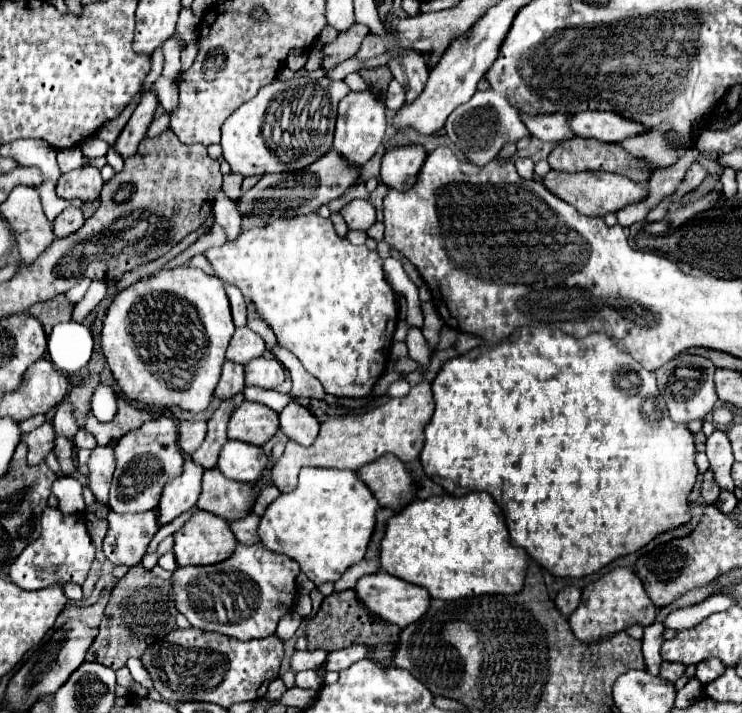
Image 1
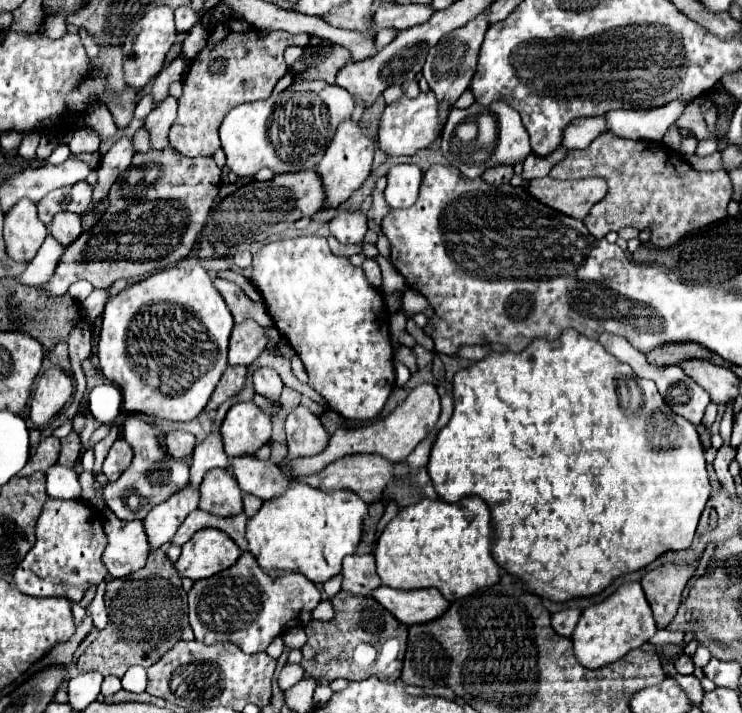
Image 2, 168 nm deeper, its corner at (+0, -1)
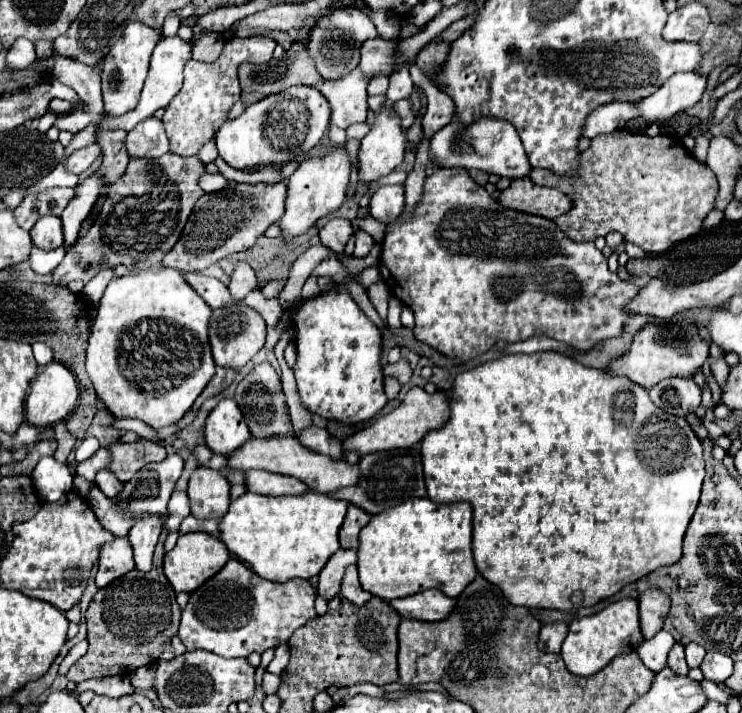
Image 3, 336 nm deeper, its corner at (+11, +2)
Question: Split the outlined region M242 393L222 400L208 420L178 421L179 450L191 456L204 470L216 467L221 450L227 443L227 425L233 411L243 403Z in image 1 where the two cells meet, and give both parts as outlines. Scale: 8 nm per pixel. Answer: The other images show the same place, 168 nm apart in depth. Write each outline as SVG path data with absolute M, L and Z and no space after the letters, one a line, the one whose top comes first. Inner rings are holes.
M238 393L231 399L222 400L219 408L208 419L207 431L204 441L197 446L197 450L192 453L192 460L196 465L203 467L204 470L216 467L221 450L227 443L227 425L233 411L243 403L242 393Z
M208 420L178 421L179 450L186 456L191 456L197 446L204 441Z

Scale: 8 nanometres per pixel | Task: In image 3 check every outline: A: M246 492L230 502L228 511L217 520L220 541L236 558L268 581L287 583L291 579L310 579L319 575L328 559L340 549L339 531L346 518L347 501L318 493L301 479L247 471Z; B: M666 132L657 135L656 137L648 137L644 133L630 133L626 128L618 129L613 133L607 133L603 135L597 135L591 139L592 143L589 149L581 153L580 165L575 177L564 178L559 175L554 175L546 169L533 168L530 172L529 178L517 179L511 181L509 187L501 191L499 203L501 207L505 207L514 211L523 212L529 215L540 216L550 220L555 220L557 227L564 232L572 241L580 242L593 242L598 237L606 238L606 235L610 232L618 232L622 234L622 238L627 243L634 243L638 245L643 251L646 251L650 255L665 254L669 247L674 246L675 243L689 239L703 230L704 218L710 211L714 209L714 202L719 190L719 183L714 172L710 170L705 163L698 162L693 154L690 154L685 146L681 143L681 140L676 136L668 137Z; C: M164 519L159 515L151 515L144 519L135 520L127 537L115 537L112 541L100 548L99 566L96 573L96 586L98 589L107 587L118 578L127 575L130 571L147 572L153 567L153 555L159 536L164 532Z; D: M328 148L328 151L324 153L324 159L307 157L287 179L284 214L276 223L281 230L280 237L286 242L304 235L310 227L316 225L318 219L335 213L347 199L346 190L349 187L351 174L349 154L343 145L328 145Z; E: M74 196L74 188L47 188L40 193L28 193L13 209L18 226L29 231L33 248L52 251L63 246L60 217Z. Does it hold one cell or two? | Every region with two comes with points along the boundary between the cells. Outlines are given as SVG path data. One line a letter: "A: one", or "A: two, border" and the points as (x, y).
A: two, border (247, 490), (265, 495), (301, 494), (311, 491)
B: two, border (529, 177), (536, 184), (558, 188), (571, 200), (570, 208), (555, 220)
C: two, border (127, 537), (132, 553), (135, 568)
D: one
E: two, border (59, 217), (55, 215), (40, 217), (29, 231)

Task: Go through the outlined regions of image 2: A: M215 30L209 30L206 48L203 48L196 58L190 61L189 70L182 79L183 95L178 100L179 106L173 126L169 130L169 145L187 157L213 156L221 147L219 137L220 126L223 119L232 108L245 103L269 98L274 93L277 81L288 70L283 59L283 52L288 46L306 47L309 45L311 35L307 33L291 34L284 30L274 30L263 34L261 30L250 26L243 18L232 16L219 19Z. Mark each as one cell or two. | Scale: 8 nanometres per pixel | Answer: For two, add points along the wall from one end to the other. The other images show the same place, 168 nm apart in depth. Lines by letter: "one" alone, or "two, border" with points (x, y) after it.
A: one

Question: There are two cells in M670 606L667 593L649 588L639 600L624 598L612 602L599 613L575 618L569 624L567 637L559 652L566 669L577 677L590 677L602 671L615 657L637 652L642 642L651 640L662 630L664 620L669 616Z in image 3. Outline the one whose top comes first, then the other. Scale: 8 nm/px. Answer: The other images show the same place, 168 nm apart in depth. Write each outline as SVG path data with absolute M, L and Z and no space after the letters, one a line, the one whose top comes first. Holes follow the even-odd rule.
M649 588L640 596L639 622L644 640L651 640L662 630L670 606L670 598L660 589Z
M624 598L612 602L599 613L572 620L559 654L572 675L590 677L602 671L615 657L637 652L644 641L639 622L639 600Z

